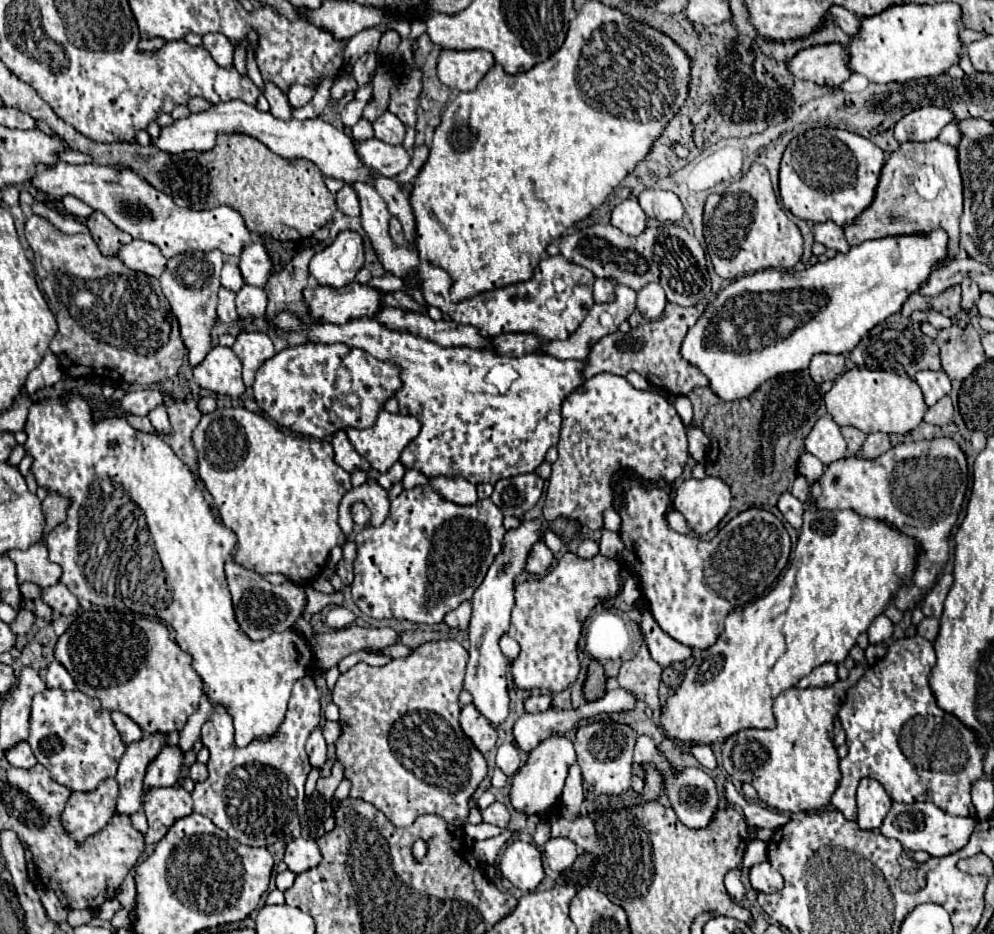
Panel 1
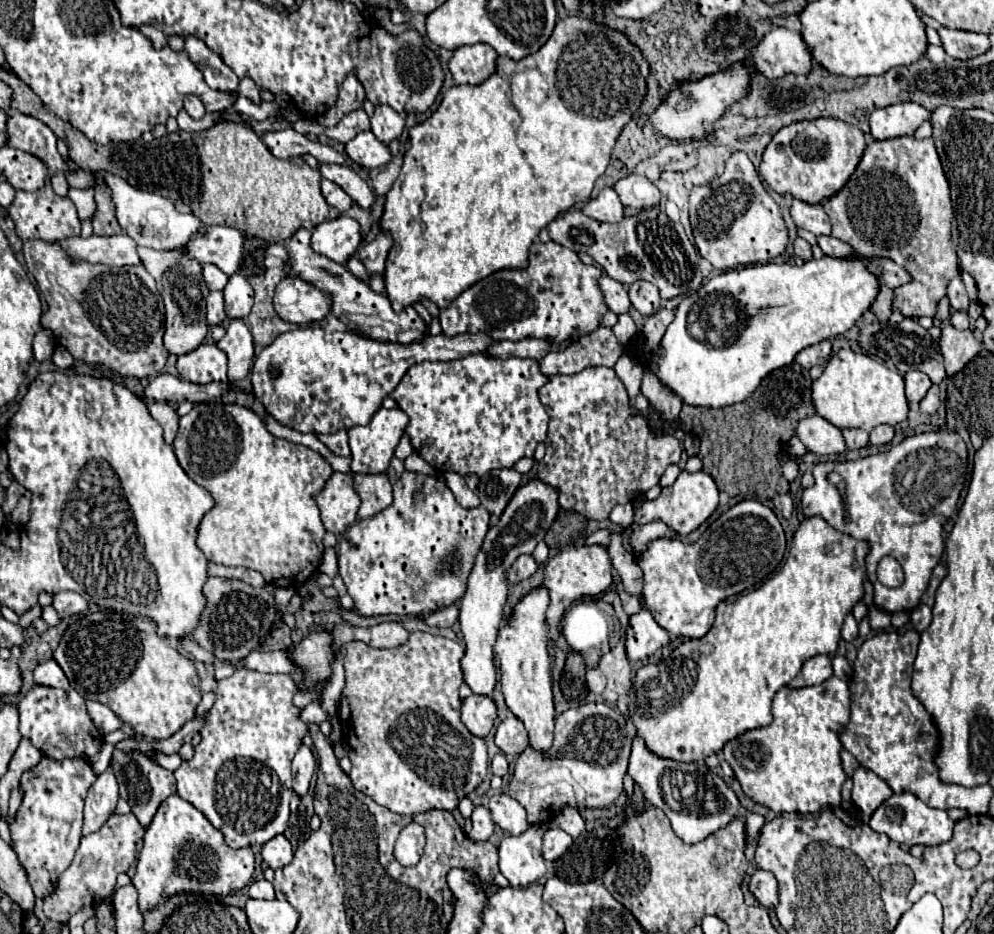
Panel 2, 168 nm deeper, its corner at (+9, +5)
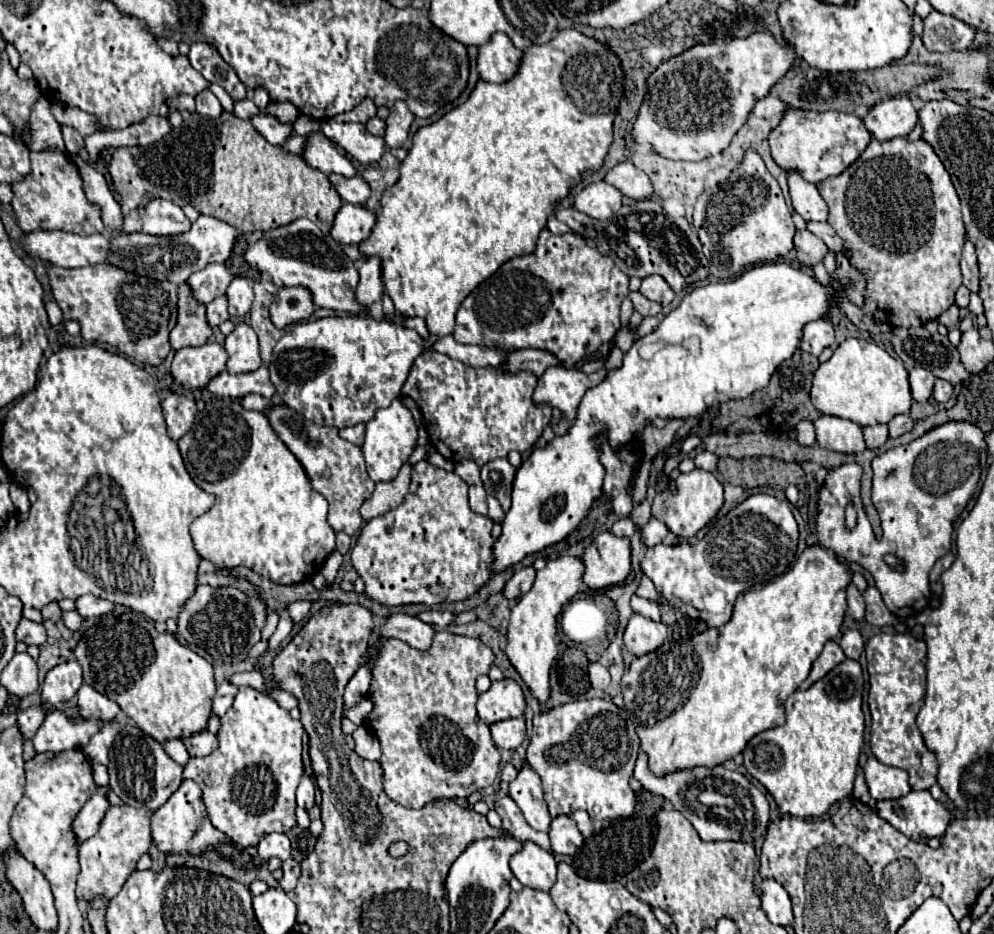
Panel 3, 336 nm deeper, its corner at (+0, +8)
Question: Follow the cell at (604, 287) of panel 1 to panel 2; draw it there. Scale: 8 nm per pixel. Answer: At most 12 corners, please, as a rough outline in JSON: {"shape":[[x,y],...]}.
{"shape":[[603,275],[599,287],[613,313],[629,313],[631,301],[619,281]]}

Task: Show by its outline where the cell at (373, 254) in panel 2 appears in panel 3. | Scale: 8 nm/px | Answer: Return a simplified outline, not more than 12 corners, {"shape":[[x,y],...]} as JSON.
{"shape":[[370,256],[360,264],[356,300],[374,304],[384,294],[382,260]]}

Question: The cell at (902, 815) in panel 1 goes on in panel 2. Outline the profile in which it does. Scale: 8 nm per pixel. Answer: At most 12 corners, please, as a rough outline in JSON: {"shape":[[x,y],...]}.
{"shape":[[913,793],[889,797],[871,829],[901,845],[937,845],[953,835],[943,809]]}

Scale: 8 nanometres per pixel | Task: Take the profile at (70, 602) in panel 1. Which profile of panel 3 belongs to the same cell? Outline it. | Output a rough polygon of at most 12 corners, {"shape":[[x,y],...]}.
{"shape":[[92,594],[76,600],[82,618],[102,616],[114,610],[114,604]]}

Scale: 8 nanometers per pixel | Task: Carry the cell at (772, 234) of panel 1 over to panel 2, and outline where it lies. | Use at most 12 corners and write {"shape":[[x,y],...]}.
{"shape":[[743,151],[689,217],[717,271],[767,263],[789,239]]}

